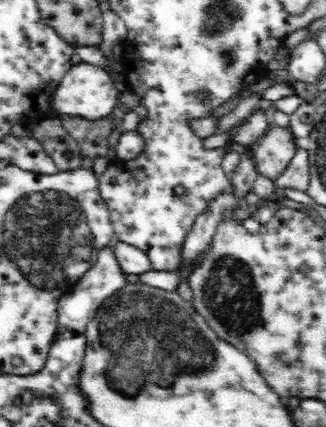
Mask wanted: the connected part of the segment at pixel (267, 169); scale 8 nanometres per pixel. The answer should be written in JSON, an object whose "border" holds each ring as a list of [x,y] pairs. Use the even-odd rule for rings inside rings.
{"border":[[[272,126],[250,150],[259,173],[274,181],[286,171],[297,147],[290,128]]]}

